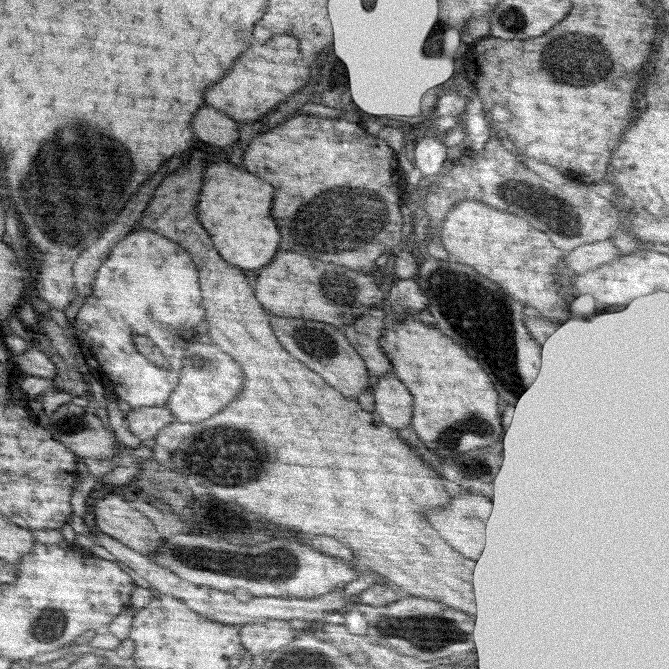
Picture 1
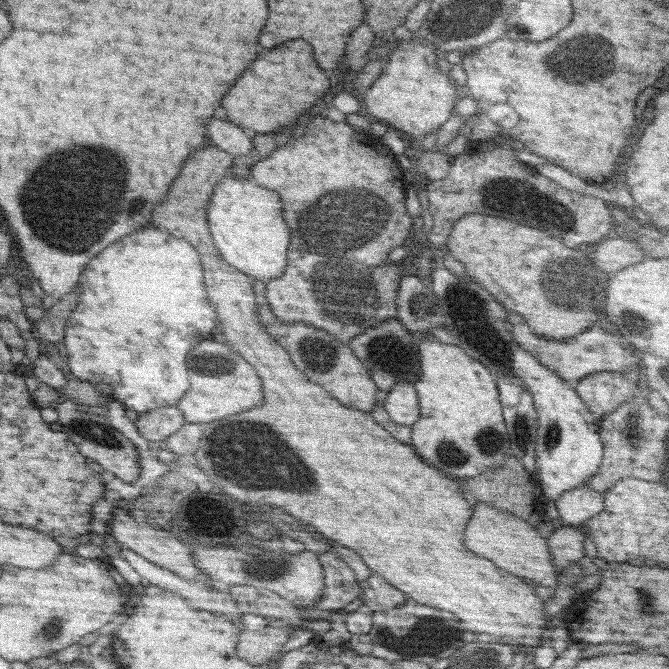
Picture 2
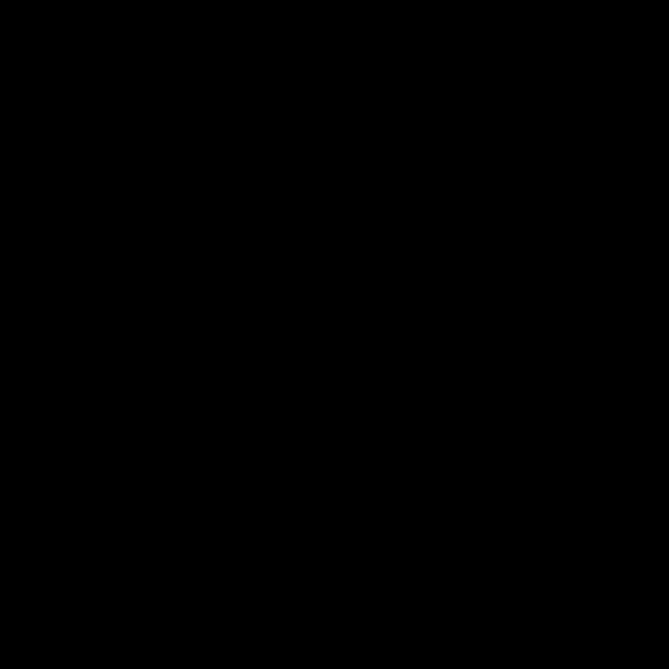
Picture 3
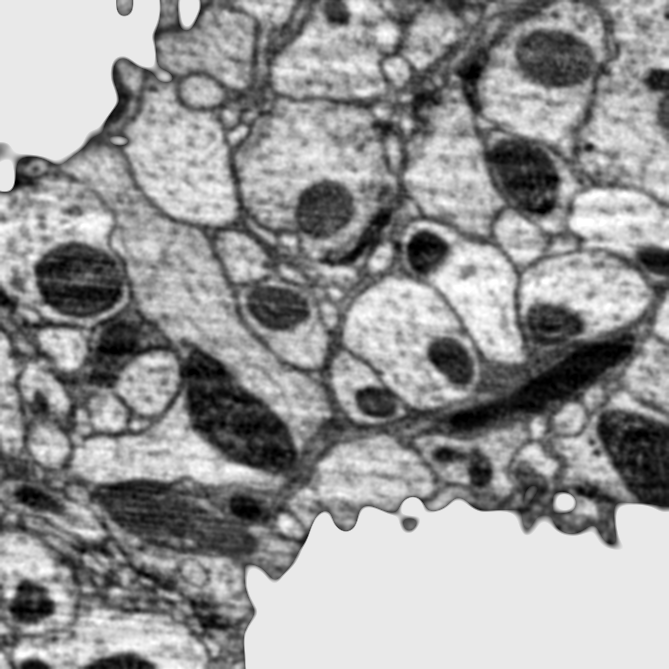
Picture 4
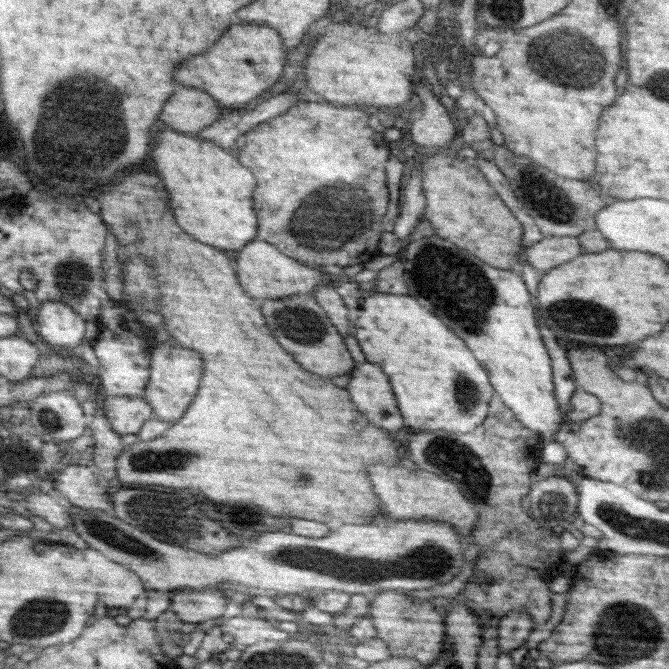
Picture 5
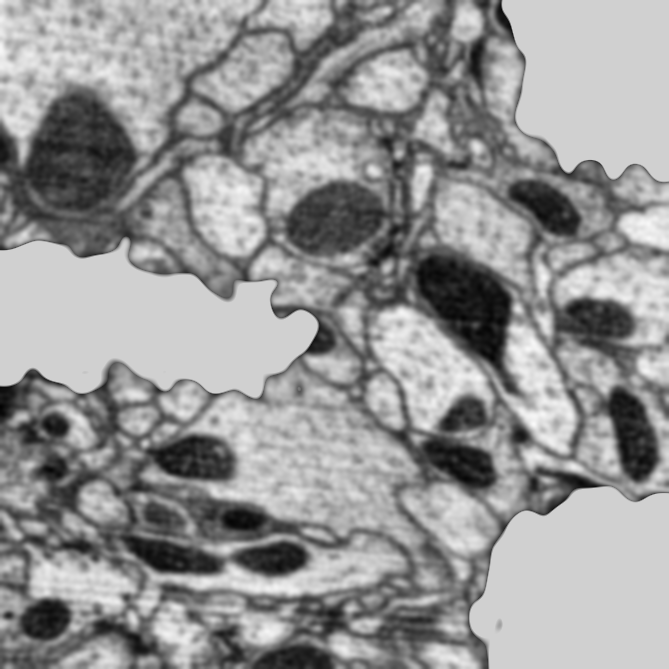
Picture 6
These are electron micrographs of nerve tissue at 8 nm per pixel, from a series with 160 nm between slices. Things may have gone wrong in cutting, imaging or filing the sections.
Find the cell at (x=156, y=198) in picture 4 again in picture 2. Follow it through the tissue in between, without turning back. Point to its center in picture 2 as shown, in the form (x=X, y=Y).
(x=247, y=223)

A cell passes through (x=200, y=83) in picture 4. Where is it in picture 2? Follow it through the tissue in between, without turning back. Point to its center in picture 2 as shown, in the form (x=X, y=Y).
(x=237, y=142)

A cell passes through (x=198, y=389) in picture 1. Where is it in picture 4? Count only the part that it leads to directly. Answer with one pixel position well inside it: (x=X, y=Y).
(x=151, y=381)

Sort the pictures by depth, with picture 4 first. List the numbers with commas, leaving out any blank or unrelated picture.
4, 5, 6, 1, 2

